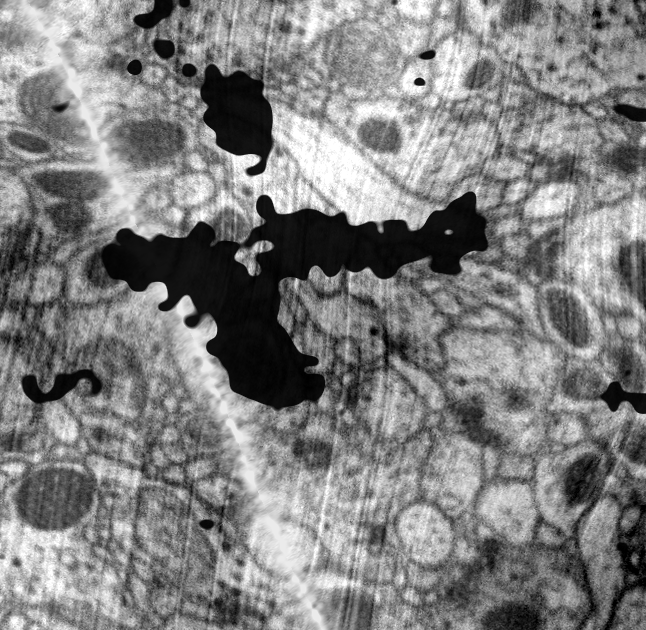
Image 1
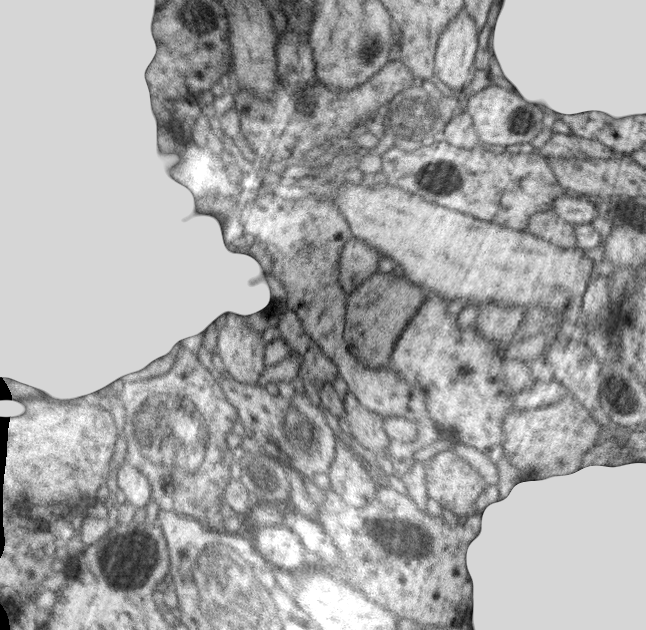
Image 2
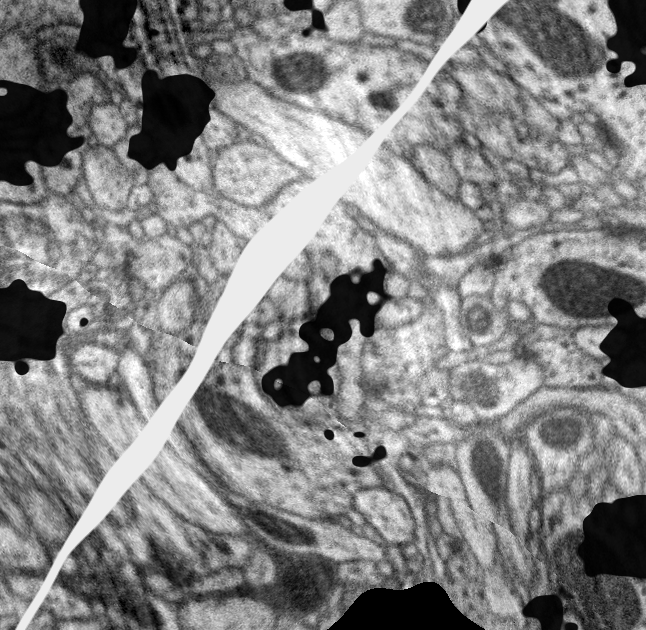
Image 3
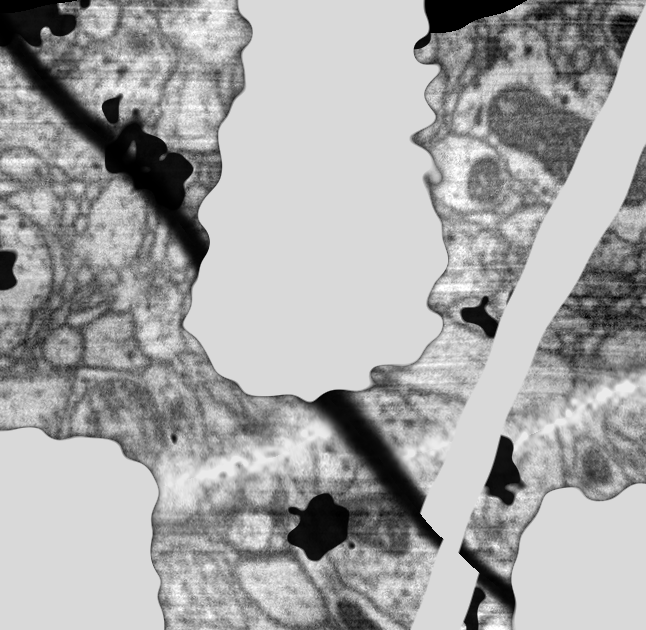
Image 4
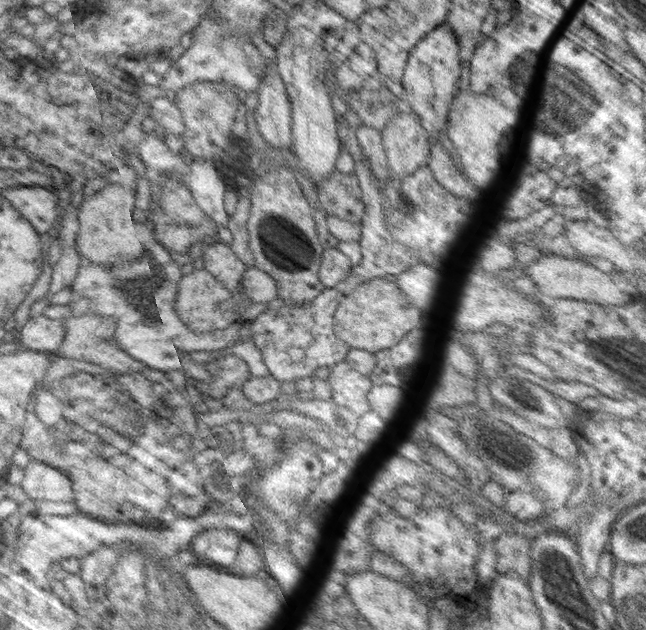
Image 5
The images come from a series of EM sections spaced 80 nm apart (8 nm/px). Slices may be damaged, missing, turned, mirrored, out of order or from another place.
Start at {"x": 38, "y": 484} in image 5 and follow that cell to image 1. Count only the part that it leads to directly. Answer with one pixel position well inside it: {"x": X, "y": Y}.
{"x": 63, "y": 427}

